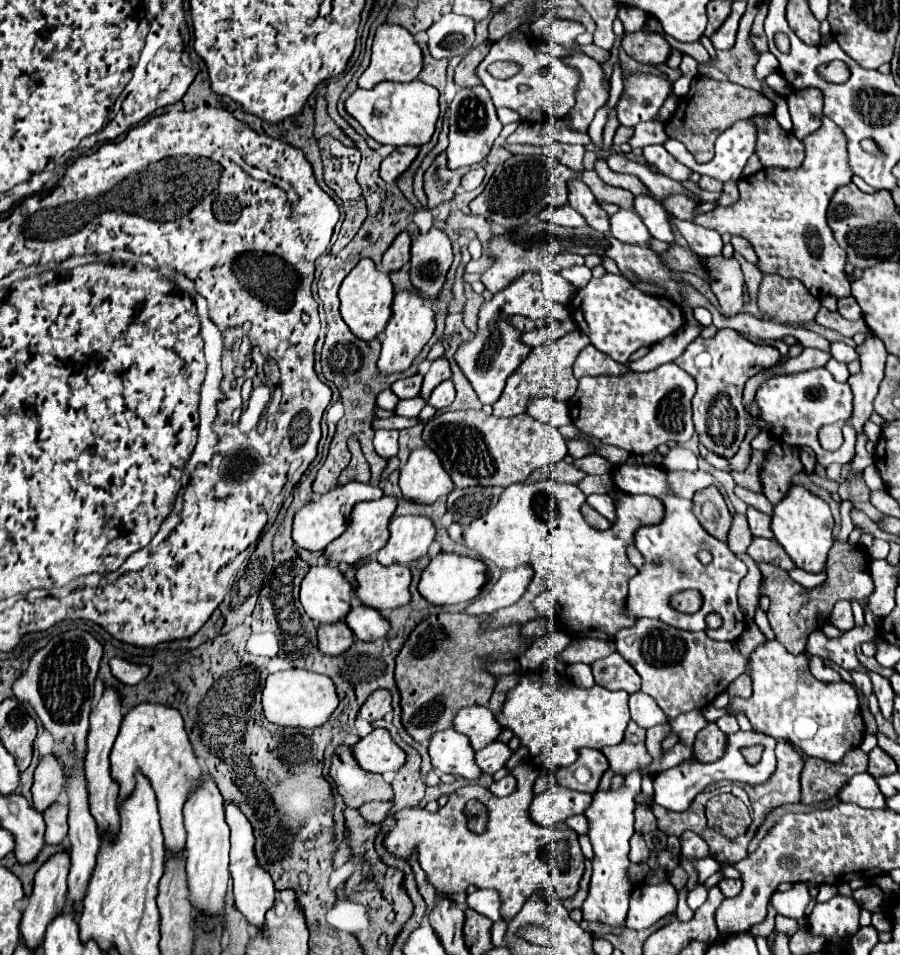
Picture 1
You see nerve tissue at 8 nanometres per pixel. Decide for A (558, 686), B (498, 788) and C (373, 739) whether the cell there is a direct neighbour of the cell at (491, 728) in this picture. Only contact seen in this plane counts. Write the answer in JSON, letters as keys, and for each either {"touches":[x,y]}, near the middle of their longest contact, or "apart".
{"A":{"touches":[497,722]},"B":"apart","C":"apart"}

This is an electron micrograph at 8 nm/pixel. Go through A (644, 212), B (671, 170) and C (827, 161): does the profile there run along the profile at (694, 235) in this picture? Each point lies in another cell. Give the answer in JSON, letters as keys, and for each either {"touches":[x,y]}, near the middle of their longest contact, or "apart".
{"A":{"touches":[669,220]},"B":"apart","C":{"touches":[695,223]}}

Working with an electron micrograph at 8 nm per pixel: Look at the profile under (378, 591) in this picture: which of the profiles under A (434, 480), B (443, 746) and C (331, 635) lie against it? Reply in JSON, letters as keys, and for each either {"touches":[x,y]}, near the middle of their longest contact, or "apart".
{"A":"apart","B":"apart","C":"apart"}

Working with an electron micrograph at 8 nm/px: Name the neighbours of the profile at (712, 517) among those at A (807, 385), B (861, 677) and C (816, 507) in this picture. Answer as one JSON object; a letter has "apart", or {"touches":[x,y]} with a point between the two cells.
{"A":"apart","B":"apart","C":"apart"}

